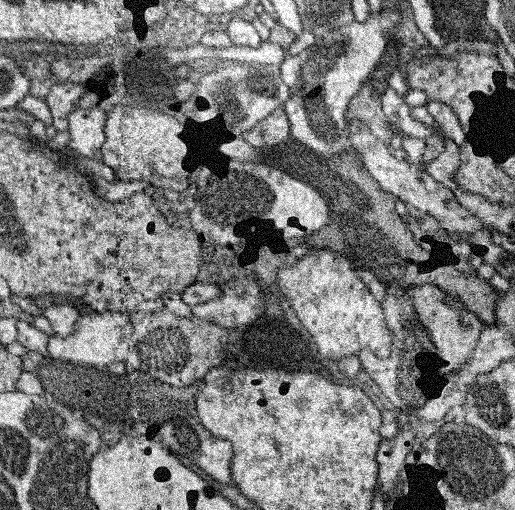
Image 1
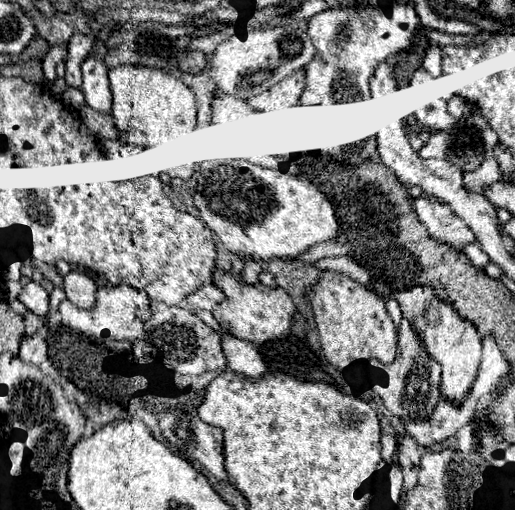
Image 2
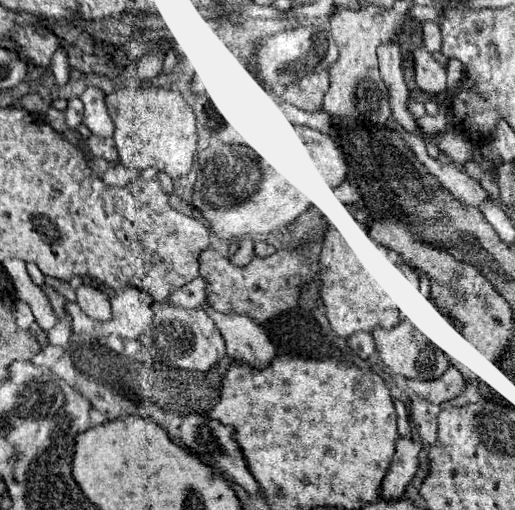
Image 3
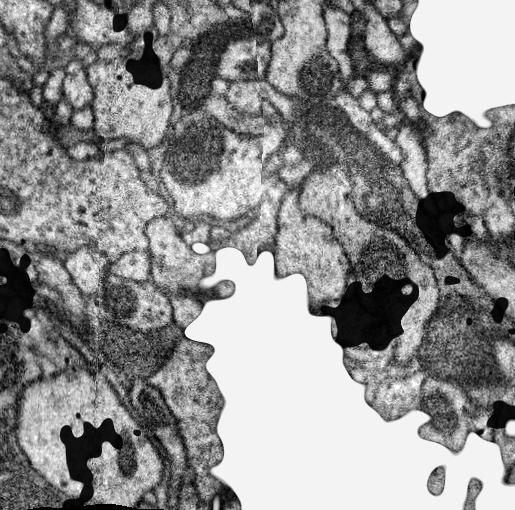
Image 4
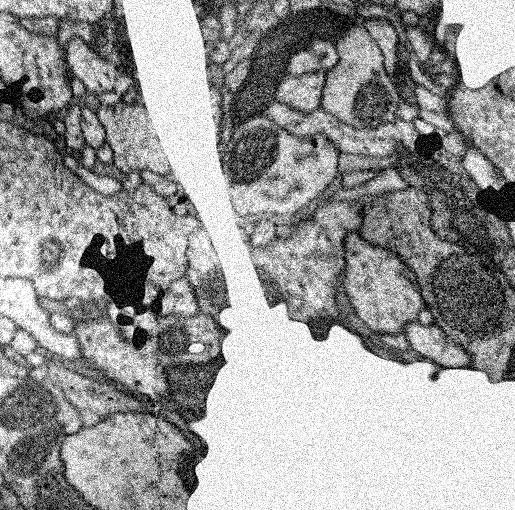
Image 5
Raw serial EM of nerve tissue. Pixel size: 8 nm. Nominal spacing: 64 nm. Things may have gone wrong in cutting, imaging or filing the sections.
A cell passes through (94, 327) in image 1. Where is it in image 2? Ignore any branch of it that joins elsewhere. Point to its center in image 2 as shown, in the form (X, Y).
(120, 314)

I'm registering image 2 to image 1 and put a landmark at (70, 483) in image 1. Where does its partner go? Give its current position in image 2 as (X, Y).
(54, 479)

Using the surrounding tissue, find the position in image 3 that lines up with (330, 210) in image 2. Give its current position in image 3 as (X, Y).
(344, 161)

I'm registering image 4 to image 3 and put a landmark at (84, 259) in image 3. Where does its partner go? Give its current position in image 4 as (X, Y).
(39, 224)

